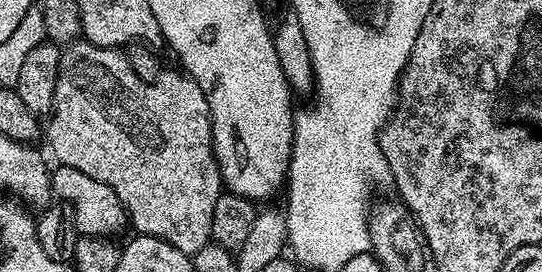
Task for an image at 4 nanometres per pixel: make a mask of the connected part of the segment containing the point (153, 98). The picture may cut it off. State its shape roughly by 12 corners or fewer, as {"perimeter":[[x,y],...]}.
{"perimeter":[[63,46],[59,164],[106,183],[137,234],[189,255],[222,192],[183,72]]}

